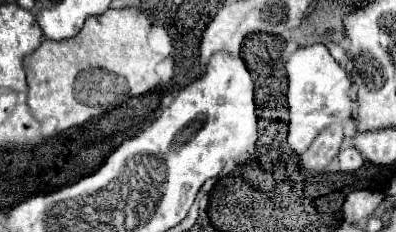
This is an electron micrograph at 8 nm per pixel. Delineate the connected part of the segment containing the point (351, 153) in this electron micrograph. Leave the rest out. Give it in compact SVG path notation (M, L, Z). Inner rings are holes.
M343 147L339 151L339 171L351 173L363 165L363 155L355 147Z

